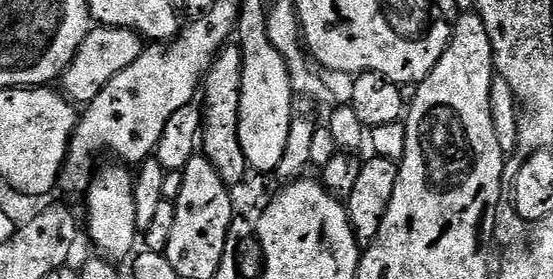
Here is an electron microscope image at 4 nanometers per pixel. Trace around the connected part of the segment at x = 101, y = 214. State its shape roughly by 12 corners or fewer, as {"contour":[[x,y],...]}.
{"contour":[[111,161],[94,172],[85,231],[100,256],[132,258],[135,175]]}

